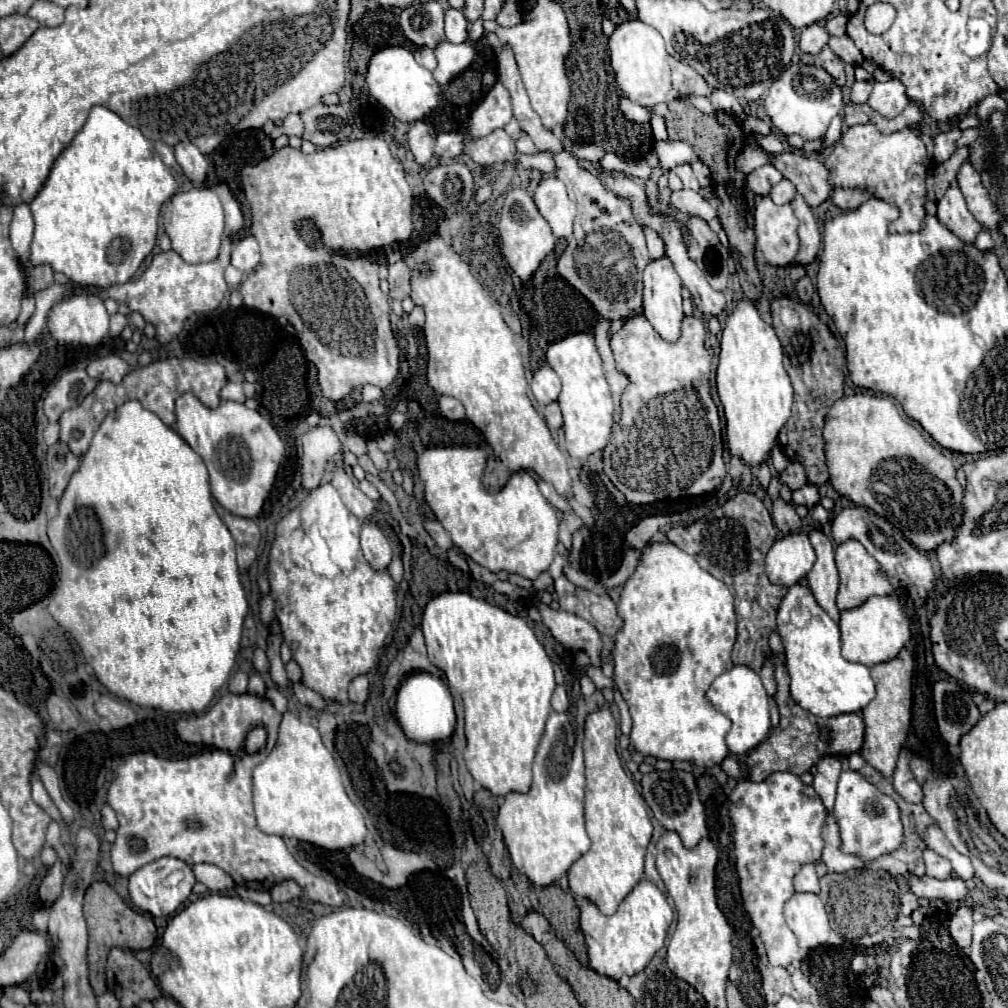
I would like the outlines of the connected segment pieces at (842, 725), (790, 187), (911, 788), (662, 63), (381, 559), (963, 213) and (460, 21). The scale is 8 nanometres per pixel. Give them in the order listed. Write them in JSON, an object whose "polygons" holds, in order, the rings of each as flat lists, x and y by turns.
{"polygons":[[[780,663,776,665,776,703,780,709,780,725,768,735,764,743,760,743,756,749,750,751,746,765,750,771,752,781,762,781,770,777,776,771,790,771,794,775,802,775,810,771,812,765,816,765,826,755,850,755,852,751,858,751,864,741,864,723,858,715,836,715,836,717,816,717,802,709,792,697,790,697,790,677,786,667]],[[782,179,782,181,780,181,778,185,774,185,772,191,770,191,772,201,778,203,778,205,790,203,790,201,794,199,794,195,796,195,796,187,794,187,794,183,790,183,788,179]],[[906,751,900,753,898,767,896,767,894,777,892,777,892,785,894,785,896,793,900,797,904,797,908,803,922,803,924,793,922,793,922,787,914,781,910,769,908,769,908,753]],[[630,19,620,23,610,37,610,61,616,73,616,81,620,89,632,103,654,107,656,103,666,101,672,91,670,85,670,69,666,61,668,53,664,49,664,39,654,31,654,27,646,27,640,19]],[[366,521,362,523,362,533,360,533,360,545,364,551,366,561,374,567,374,569,384,569,388,567,390,559,392,559,392,549,388,539,384,537,384,533,380,531,378,525]],[[948,187,944,197,938,201,936,217,942,225,946,225,954,235,958,235,966,243,974,243,982,225,974,219,974,215,966,207,966,199,958,187]],[[446,9,446,39,450,43,464,43,468,39,468,21,462,11]]]}

